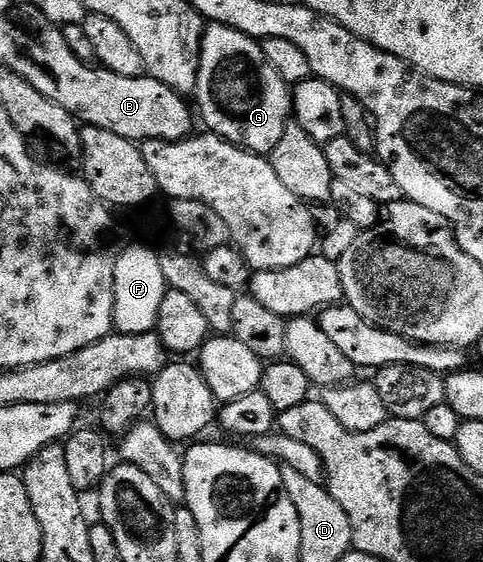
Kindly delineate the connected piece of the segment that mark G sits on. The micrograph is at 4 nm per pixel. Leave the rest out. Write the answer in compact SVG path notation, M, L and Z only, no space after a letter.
M212 24L205 29L194 102L198 107L199 117L200 114L204 117L204 122L208 125L205 127L211 133L227 142L233 142L241 150L261 156L271 155L274 144L282 140L282 132L286 132L293 117L290 87L282 80L282 76L278 76L278 72L274 72L274 68L270 68L270 60L266 60L260 42L229 26Z

